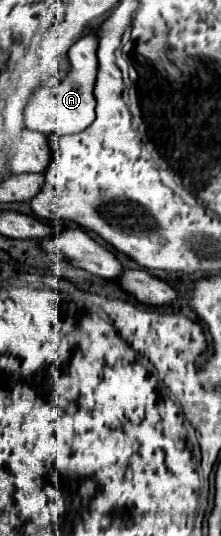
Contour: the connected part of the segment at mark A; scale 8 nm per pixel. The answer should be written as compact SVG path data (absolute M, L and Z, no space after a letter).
M98 27L92 29L90 33L86 33L84 37L80 37L76 41L76 45L70 47L70 51L68 51L70 71L66 73L64 79L52 77L34 91L34 95L30 97L30 101L24 109L26 129L34 129L44 135L66 135L66 133L80 133L86 127L90 127L90 123L94 123L94 119L96 119L94 81L96 81L96 71L98 71L96 31L98 31Z

